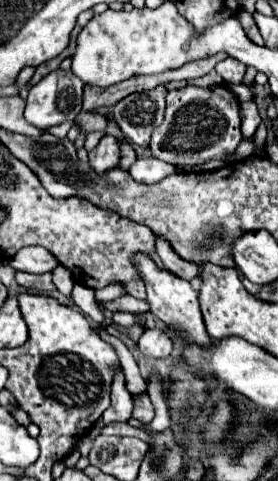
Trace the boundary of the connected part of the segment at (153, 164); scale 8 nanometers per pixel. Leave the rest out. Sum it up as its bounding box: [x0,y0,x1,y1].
[129,158,175,184]

